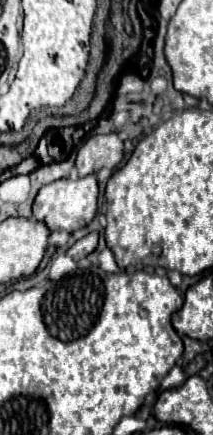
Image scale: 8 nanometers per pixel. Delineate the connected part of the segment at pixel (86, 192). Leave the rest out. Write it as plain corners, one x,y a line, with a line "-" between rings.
91,173
87,177
79,177
79,179
71,179
71,177
57,179
39,189
35,203
33,203
33,217
37,221
45,221
51,231
61,229
61,231
73,233
93,221
93,217
97,213
97,195
99,195
99,189
97,189
95,173

